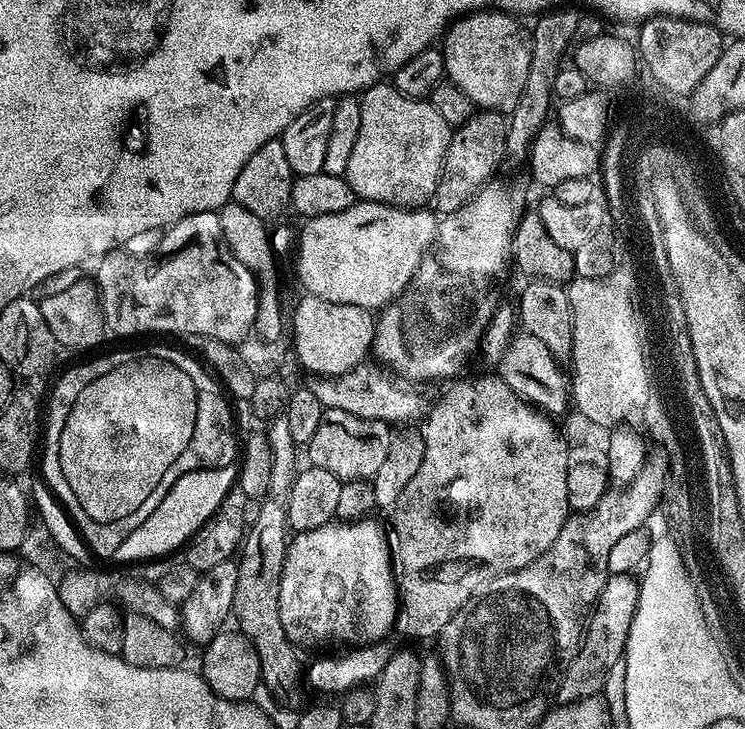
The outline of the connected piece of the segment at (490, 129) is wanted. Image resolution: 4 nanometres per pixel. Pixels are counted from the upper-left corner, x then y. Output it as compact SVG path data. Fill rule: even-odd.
M487 110L477 111L461 128L453 131L434 197L437 213L447 214L458 210L475 196L481 186L493 179L497 173L496 167L500 164L500 155L506 152L505 133L505 117L499 112Z

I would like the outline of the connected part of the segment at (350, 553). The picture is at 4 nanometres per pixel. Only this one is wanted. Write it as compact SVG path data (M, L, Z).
M372 518L352 519L347 522L333 522L318 526L312 530L295 533L289 539L286 562L282 566L282 582L278 590L278 614L282 620L282 630L286 632L289 643L297 649L304 648L338 648L334 650L349 650L359 648L361 645L373 644L383 641L387 632L393 631L398 613L398 585L392 568L392 549L389 547L389 533L384 532L375 524Z

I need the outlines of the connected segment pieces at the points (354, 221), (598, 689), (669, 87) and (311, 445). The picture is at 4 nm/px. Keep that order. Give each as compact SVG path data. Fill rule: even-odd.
M360 200L341 212L305 219L294 244L296 276L309 296L383 309L411 280L435 239L437 223L437 213L427 207L395 208L373 200Z
M609 575L604 583L602 594L586 621L580 649L565 670L554 697L556 704L569 704L582 698L601 695L605 690L604 683L612 672L612 667L624 659L624 647L630 634L630 622L634 622L634 610L638 606L640 585L635 575Z
M651 16L639 28L638 56L643 67L644 64L648 67L658 87L676 96L687 97L710 72L714 62L718 62L726 47L725 37L719 28L677 16Z
M326 408L322 422L318 422L318 431L306 446L307 463L314 468L330 470L340 481L369 480L378 474L386 454L390 450L390 438L393 429L389 421L374 418L360 418L358 414L346 414L346 410Z

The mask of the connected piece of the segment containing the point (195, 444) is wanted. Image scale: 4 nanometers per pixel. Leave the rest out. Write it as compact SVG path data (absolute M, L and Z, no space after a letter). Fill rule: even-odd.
M223 391L217 396L211 394L200 396L200 402L196 407L196 417L194 418L195 433L186 443L186 450L182 451L182 454L178 454L178 458L175 458L175 465L171 468L171 473L164 474L164 480L160 480L160 484L156 484L156 492L148 492L147 498L142 498L136 502L134 510L128 512L128 516L110 518L110 522L92 520L88 524L84 524L84 529L79 531L82 540L88 543L88 548L94 555L115 557L118 546L122 546L122 542L126 542L126 534L130 534L130 530L138 530L138 526L142 526L142 522L146 522L146 518L150 518L150 514L154 514L154 510L158 510L158 502L162 502L162 498L166 498L170 486L174 486L174 482L178 482L180 472L187 472L188 468L196 468L196 464L237 462L238 440L236 444L236 428L232 425L231 406L233 407L229 397Z

